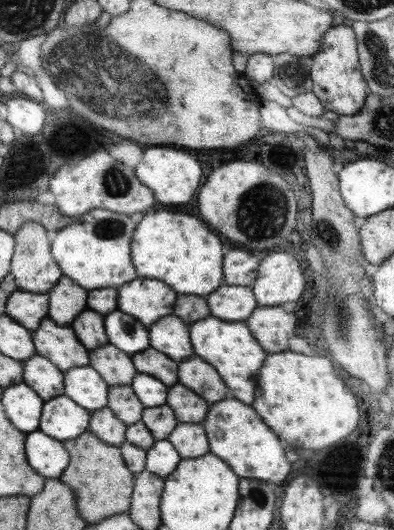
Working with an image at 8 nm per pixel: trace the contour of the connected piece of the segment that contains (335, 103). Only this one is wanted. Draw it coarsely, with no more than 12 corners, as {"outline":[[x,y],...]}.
{"outline":[[334,25],[311,57],[323,110],[354,116],[365,80],[352,27]]}

